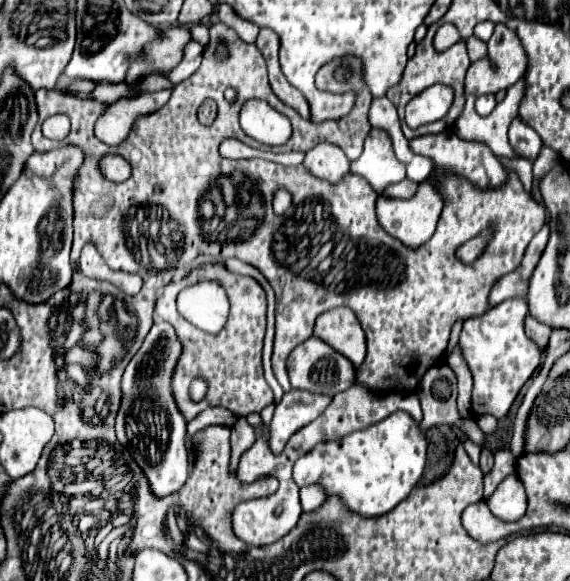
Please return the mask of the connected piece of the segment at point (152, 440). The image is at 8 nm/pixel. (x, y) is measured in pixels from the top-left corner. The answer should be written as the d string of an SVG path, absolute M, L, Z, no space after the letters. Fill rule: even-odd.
M156 320L142 348L130 360L122 376L122 402L116 414L116 436L140 464L156 496L166 496L180 490L188 474L186 418L178 410L170 386L182 352L184 346L178 340L172 324Z

